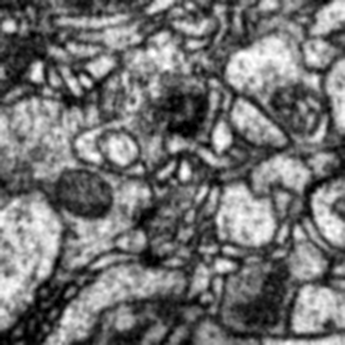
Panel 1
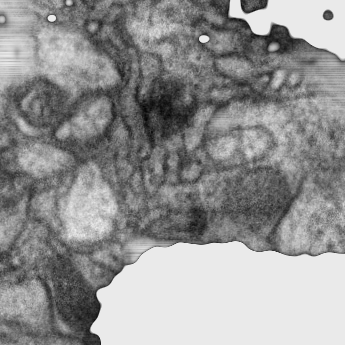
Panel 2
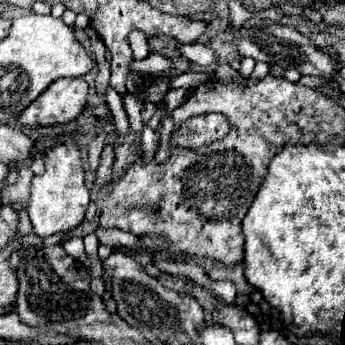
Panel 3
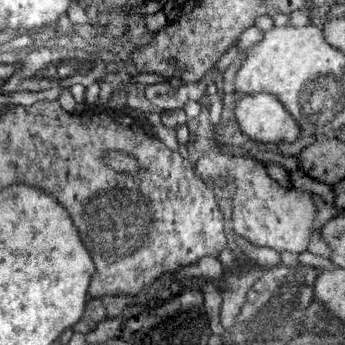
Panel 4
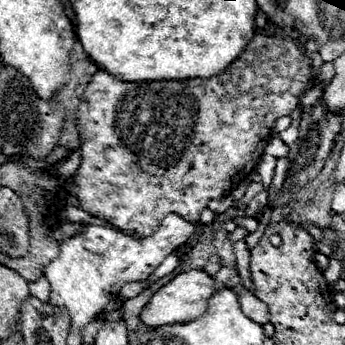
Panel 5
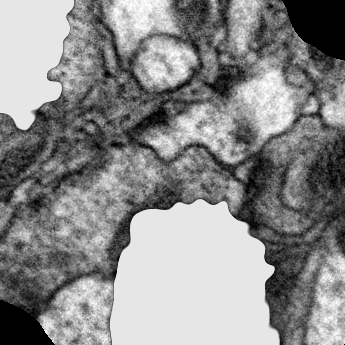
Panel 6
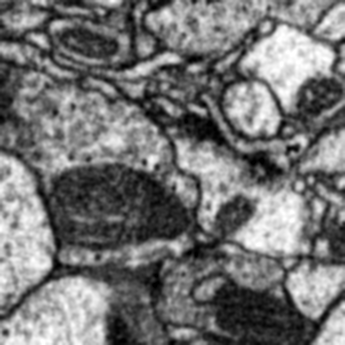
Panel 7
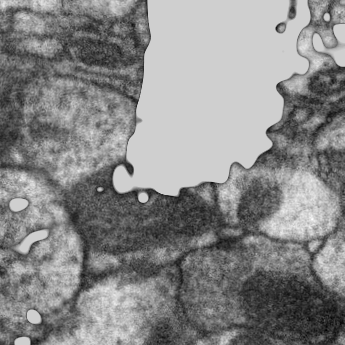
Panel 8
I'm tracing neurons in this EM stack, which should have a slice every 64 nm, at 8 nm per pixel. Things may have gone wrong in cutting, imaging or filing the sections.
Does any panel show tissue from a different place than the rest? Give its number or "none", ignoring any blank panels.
none

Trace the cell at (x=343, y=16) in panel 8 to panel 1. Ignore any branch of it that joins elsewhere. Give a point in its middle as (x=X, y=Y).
(x=318, y=53)

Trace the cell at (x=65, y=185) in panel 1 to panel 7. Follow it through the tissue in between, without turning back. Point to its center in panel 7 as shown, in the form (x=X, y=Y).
(x=111, y=170)

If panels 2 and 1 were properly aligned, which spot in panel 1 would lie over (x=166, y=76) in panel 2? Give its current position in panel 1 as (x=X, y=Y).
(x=178, y=72)

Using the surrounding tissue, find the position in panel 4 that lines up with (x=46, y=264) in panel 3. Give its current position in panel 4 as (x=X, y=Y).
(x=282, y=282)

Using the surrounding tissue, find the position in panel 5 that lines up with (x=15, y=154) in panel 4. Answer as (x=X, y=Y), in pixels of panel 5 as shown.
(x=269, y=58)

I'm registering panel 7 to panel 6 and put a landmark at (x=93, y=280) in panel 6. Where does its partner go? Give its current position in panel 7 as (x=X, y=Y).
(x=22, y=174)

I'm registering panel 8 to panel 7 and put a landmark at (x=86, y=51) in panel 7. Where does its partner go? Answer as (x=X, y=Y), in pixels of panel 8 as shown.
(x=89, y=59)

